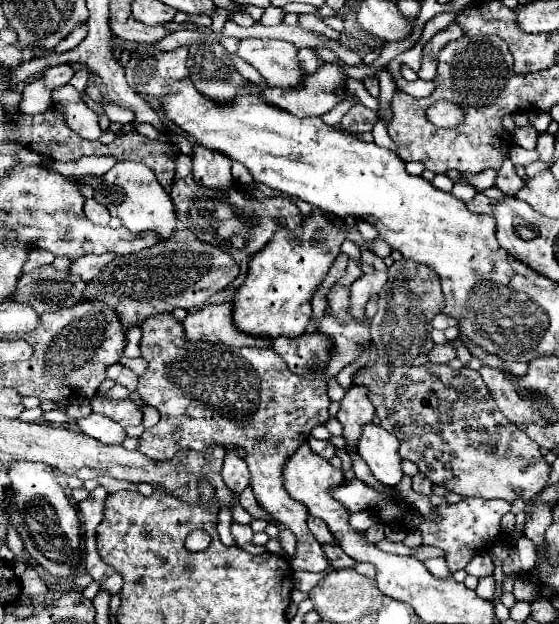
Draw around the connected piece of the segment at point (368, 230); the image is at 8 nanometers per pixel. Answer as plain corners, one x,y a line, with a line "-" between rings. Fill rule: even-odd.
356,221
356,223
358,223
358,233
362,235
362,239
366,243
374,243
378,239
378,233
370,223
366,223
366,221

